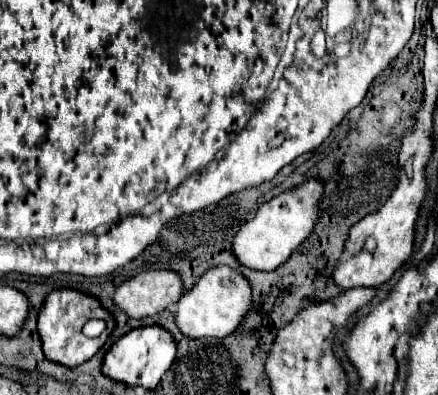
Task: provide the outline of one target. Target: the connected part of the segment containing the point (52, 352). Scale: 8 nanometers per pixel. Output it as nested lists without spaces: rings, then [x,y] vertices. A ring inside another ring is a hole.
[[[54,290],[52,294],[48,294],[40,316],[38,316],[38,332],[42,338],[42,350],[46,354],[48,360],[64,364],[64,366],[80,366],[86,360],[90,360],[96,352],[100,352],[104,348],[104,344],[108,342],[108,338],[112,336],[112,332],[116,330],[116,320],[112,318],[112,314],[100,304],[98,298],[84,294],[80,290]],[[94,318],[104,318],[108,328],[98,336],[98,338],[88,338],[82,328],[88,320]]]

